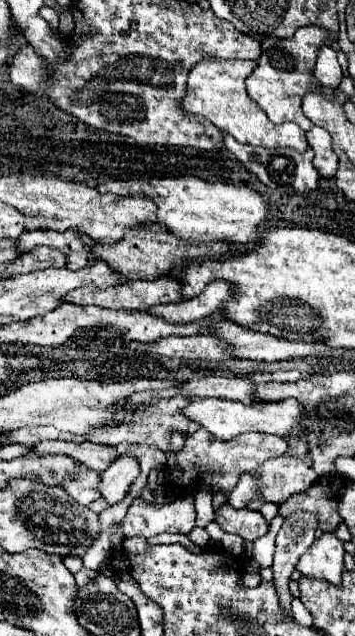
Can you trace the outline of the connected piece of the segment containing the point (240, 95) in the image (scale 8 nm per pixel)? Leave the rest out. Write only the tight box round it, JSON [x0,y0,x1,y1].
[181,57,307,151]

